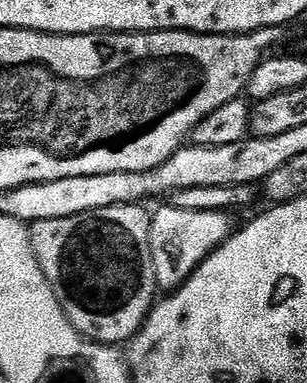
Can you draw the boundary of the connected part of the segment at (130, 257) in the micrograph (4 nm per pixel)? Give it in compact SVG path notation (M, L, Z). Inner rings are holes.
M142 204L114 205L97 211L89 211L85 215L69 215L69 219L41 219L30 222L31 242L33 243L33 255L37 255L37 263L41 263L41 271L45 271L45 279L49 279L49 287L53 287L53 295L57 295L57 303L65 311L65 315L80 336L88 341L97 342L100 347L119 347L122 341L130 342L139 333L140 327L147 321L147 316L156 304L157 286L155 284L155 272L153 271L153 255L149 247L149 227L151 226L151 213L143 210Z

